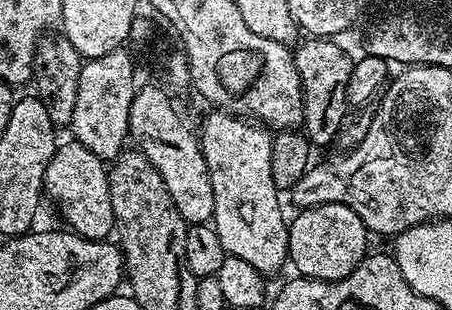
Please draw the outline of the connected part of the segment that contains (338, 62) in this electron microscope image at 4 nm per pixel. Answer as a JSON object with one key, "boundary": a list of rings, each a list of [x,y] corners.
{"boundary":[[[309,38],[293,52],[297,74],[301,79],[303,130],[315,147],[326,146],[338,131],[334,123],[348,109],[346,89],[353,69],[353,58],[332,39]]]}

